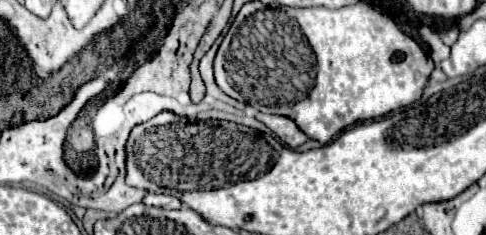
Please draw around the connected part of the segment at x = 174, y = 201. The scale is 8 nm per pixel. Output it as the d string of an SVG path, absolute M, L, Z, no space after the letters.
M147 195L143 199L145 205L155 205L155 207L163 207L163 209L181 209L181 201L173 195Z

